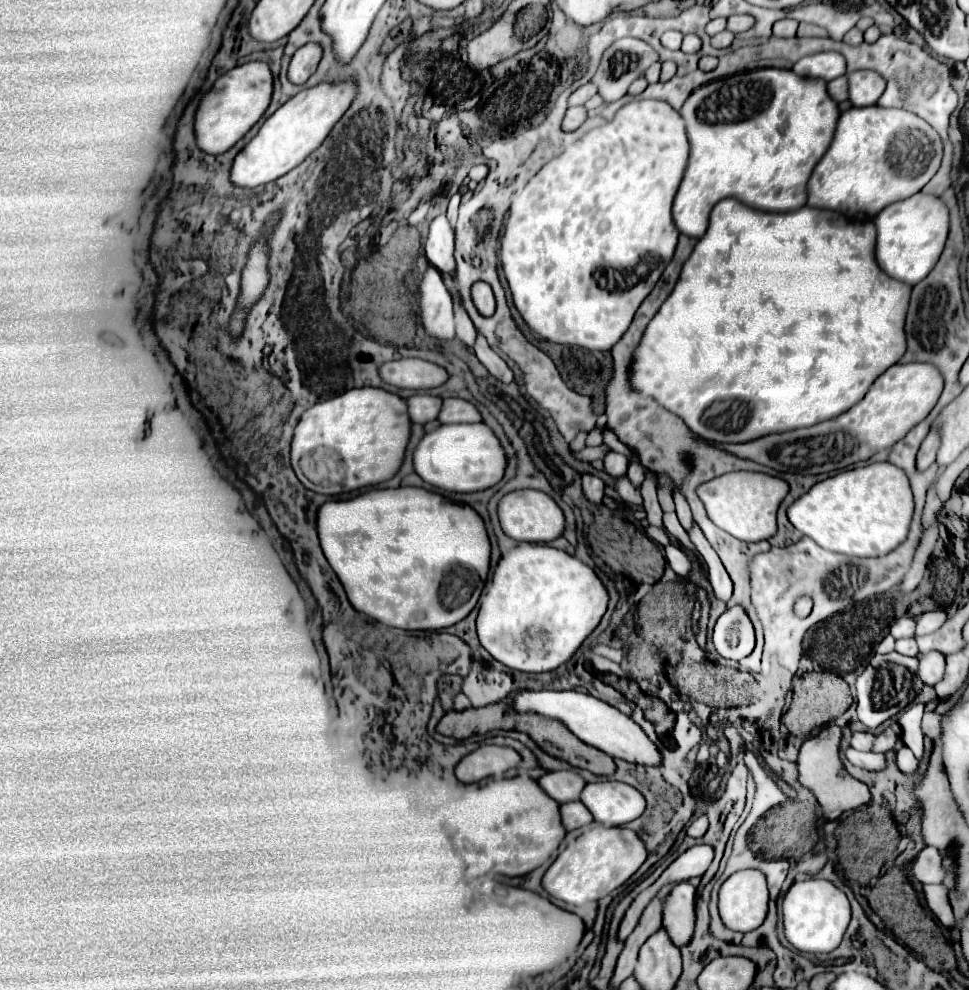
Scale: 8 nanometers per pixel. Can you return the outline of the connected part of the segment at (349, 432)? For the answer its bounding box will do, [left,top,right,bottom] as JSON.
[290,388,410,496]

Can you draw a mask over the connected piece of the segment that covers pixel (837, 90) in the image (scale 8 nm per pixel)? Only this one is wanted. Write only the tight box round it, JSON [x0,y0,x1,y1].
[828,76,848,102]

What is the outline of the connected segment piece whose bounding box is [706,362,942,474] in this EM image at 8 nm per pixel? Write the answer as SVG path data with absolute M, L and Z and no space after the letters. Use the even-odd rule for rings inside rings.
M894 364L880 374L866 396L844 414L820 422L810 428L798 428L780 434L768 434L742 444L720 444L706 440L706 444L738 458L770 466L778 472L794 474L826 474L844 470L856 462L864 462L880 450L888 450L898 438L904 438L912 426L922 422L934 408L942 392L942 376L930 364Z

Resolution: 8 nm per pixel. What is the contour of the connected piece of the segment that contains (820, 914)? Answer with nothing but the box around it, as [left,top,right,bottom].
[784,880,850,954]

